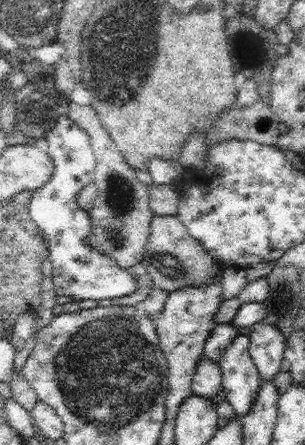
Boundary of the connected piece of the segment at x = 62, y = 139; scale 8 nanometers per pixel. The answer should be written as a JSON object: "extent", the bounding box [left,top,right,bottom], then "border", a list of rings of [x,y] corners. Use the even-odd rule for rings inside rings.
{"extent":[28,110,137,299],"border":[[[65,110],[55,123],[55,127],[46,135],[47,145],[49,146],[48,155],[54,164],[54,173],[47,184],[33,191],[28,210],[35,224],[41,228],[48,241],[49,256],[48,259],[53,264],[53,285],[58,295],[66,295],[75,299],[111,299],[129,295],[137,290],[137,281],[128,270],[122,269],[113,258],[106,257],[99,253],[91,243],[91,216],[89,212],[78,205],[78,194],[83,187],[94,181],[96,169],[96,158],[91,146],[91,139],[88,134],[77,124],[69,119]]]}

